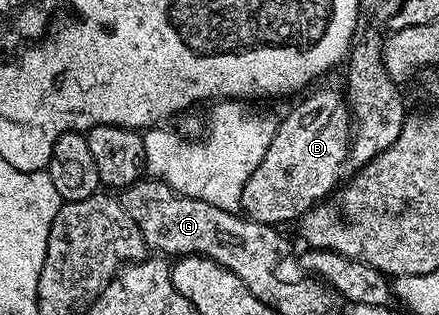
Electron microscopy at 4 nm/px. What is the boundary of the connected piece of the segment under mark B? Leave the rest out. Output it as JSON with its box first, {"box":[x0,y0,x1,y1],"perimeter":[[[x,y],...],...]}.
{"box":[240,88,351,226],"perimeter":[[[327,88],[323,92],[310,91],[306,100],[301,100],[285,117],[280,117],[275,138],[271,138],[271,146],[267,146],[267,154],[263,154],[263,162],[255,166],[255,174],[247,178],[247,186],[243,186],[240,211],[250,220],[260,224],[280,226],[288,220],[300,221],[305,213],[316,208],[326,199],[325,196],[333,187],[338,187],[337,179],[341,171],[347,168],[349,158],[349,142],[351,139],[351,117],[346,101],[337,92]]]}

